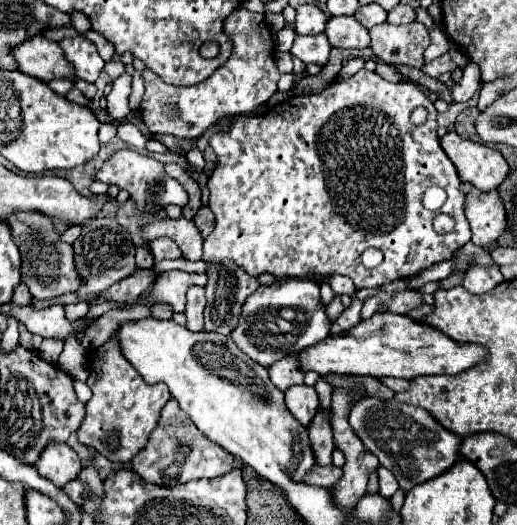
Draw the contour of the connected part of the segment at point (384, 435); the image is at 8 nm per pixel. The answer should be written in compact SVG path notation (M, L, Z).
M365 396L351 408L349 424L365 448L379 458L381 466L393 472L403 490L411 490L415 484L439 476L459 460L457 446L461 444L461 438L441 428L441 424L437 424L437 420L433 420L423 408Z

